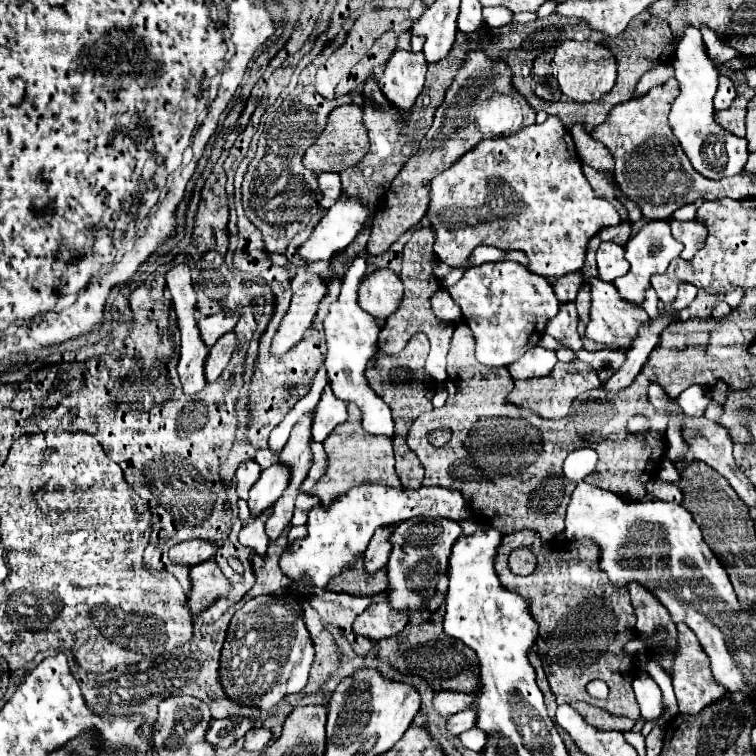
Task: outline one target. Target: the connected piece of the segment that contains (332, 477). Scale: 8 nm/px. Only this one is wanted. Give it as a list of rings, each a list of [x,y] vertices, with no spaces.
[[[348,402],[348,420],[334,430],[334,434],[326,440],[326,454],[328,454],[328,468],[326,474],[318,480],[314,496],[320,496],[320,504],[332,502],[336,494],[348,492],[348,488],[358,486],[360,482],[384,484],[392,488],[402,488],[396,472],[394,472],[394,452],[392,442],[386,436],[372,436],[362,428],[362,412],[354,402]]]

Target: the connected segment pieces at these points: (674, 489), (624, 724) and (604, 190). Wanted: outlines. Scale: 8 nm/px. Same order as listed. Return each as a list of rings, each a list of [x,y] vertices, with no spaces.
[[[654,478],[652,482],[648,482],[648,492],[650,494],[656,494],[658,500],[666,500],[666,502],[678,502],[682,504],[684,502],[684,494],[680,490],[678,484],[670,484],[670,482],[664,482],[660,478]]]
[[[574,702],[572,708],[578,710],[578,714],[580,714],[588,724],[596,726],[598,730],[620,730],[620,732],[632,730],[632,720],[622,718],[622,716],[612,716],[612,714],[608,714],[606,710],[594,708],[594,706],[586,704],[586,702]]]
[[[584,166],[584,174],[586,174],[588,182],[592,184],[592,188],[596,190],[596,194],[600,194],[600,198],[608,198],[608,202],[612,202],[612,204],[620,210],[620,214],[622,214],[622,222],[626,222],[626,220],[628,220],[626,210],[624,210],[624,206],[620,206],[620,202],[614,198],[614,186],[612,186],[610,178],[608,178],[604,172],[592,170],[592,168],[588,168],[588,166]]]

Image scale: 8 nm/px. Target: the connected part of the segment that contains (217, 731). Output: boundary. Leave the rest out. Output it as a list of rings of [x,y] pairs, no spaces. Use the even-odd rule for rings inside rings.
[[[234,716],[234,720],[212,720],[208,730],[208,742],[212,742],[214,748],[226,748],[238,742],[250,728],[254,726],[254,720],[248,716]]]

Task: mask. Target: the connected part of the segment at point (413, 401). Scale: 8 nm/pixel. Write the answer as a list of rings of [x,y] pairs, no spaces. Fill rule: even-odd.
[[[416,334],[408,346],[396,354],[396,356],[382,356],[376,354],[366,370],[366,378],[370,382],[370,388],[388,404],[388,406],[404,406],[408,410],[414,410],[414,418],[432,408],[432,396],[436,392],[436,382],[432,380],[432,376],[426,374],[424,370],[424,362],[428,356],[430,344],[428,338],[424,334]]]

